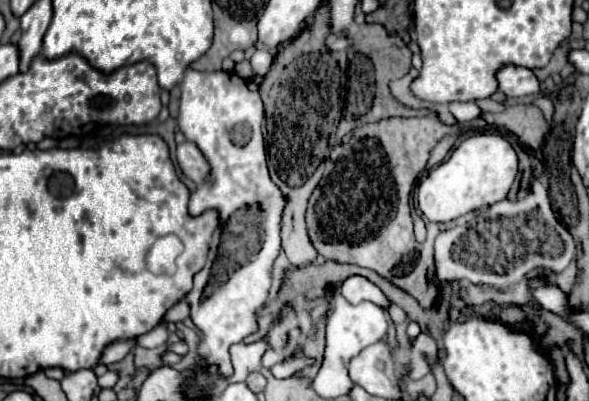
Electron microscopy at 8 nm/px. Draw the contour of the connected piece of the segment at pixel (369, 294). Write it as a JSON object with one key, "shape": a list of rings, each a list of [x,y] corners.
{"shape":[[[361,276],[347,278],[341,284],[341,296],[347,298],[351,304],[369,300],[369,302],[377,304],[383,310],[389,310],[389,306],[391,306],[391,300],[375,284],[371,284],[367,278],[361,278]]]}

